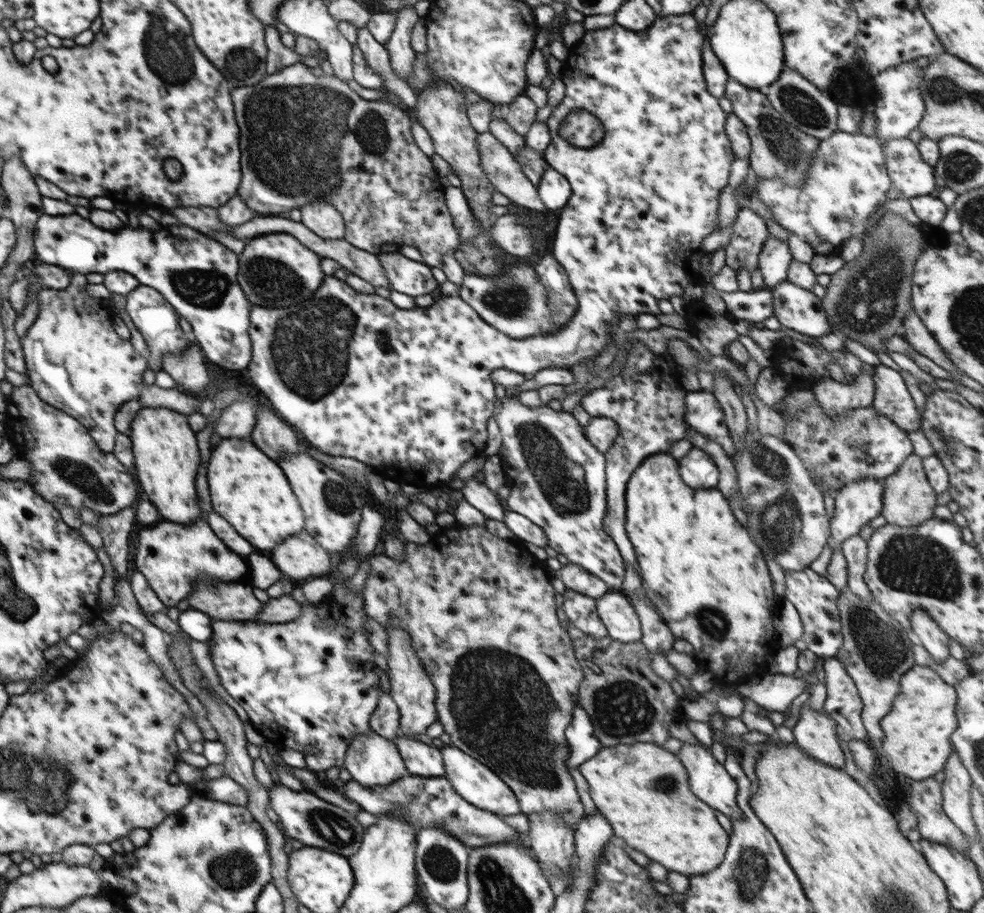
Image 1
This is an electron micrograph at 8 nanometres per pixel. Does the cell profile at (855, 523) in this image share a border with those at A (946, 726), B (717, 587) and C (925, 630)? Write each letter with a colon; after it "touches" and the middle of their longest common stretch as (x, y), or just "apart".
A: apart
B: apart
C: apart

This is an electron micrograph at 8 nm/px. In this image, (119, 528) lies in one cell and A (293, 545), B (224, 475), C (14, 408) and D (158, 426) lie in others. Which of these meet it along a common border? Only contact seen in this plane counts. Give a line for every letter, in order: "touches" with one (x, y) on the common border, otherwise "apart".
A: apart
B: apart
C: touches (115, 513)
D: touches (134, 514)

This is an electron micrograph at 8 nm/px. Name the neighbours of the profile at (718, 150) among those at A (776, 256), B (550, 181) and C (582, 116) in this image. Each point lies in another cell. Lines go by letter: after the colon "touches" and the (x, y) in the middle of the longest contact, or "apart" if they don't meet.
A: apart
B: touches (566, 180)
C: touches (569, 141)

